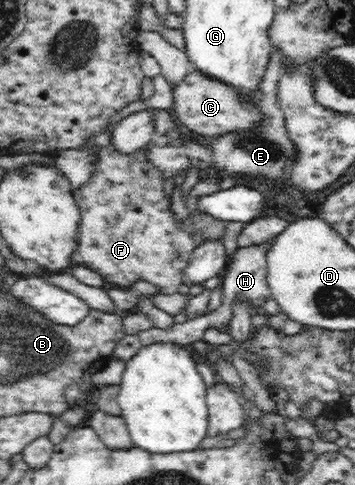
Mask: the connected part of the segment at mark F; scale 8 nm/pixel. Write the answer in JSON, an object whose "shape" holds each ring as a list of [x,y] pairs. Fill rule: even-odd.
{"shape":[[[111,141],[108,145],[95,145],[90,150],[92,175],[78,189],[72,189],[72,195],[81,211],[77,255],[82,259],[82,266],[101,275],[108,287],[129,289],[136,282],[144,281],[152,287],[160,288],[162,294],[174,294],[184,284],[183,270],[187,267],[190,255],[202,240],[222,241],[227,222],[212,217],[203,211],[195,212],[182,222],[174,219],[170,209],[170,195],[164,193],[164,178],[158,169],[148,162],[147,148],[136,149],[131,153],[122,153]]]}

